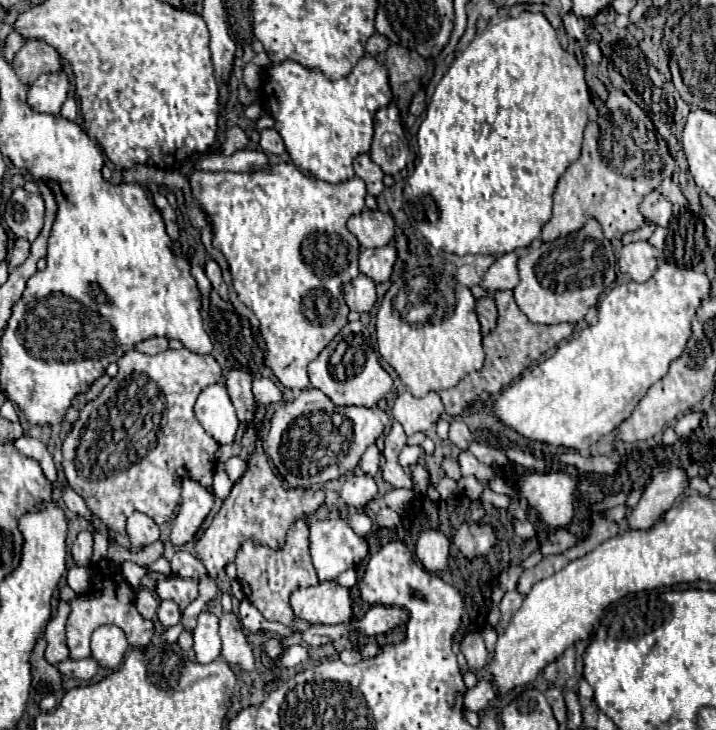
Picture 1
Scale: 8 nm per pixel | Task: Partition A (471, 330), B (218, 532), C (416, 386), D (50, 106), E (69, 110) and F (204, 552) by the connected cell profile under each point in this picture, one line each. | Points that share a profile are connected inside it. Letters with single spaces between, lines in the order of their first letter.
A C
B F
D
E

